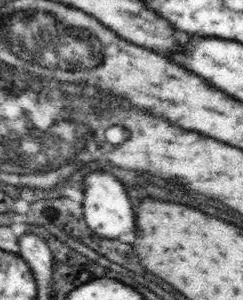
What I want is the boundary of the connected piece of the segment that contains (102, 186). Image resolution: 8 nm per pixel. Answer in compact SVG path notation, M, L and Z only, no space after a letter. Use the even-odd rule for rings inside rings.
M93 170L85 176L82 192L84 194L82 211L88 228L103 238L119 238L123 234L133 234L135 230L133 204L129 202L125 188L115 176L101 170Z

